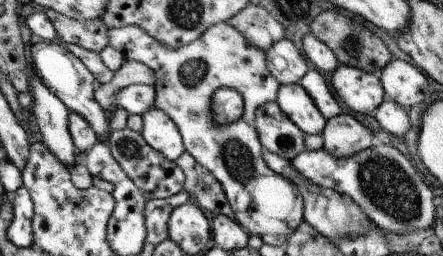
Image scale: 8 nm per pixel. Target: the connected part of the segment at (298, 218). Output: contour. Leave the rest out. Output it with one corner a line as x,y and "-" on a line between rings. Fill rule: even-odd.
221,22
210,27
199,39
189,45
170,48
159,43
143,28
130,25
124,28
109,28
109,45
126,59
141,62
150,67
155,76
155,107
167,113
179,128
186,153
190,153
199,165
208,169
221,184
225,197
234,211
235,221
249,236
265,234
288,237
304,222
303,197
299,188
284,176
280,176
263,159
262,141
255,127
257,111
266,103
277,102
279,81
268,72
266,53
254,48
230,24
-
221,88
231,88
242,95
243,115
237,121
218,124
215,121
211,102
214,93

